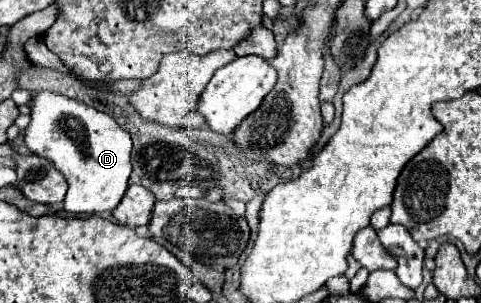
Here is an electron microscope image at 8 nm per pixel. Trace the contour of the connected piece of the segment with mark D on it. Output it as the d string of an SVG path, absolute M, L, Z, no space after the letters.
M53 91L35 93L25 145L35 155L55 163L65 175L69 191L63 209L67 213L97 215L113 211L123 199L131 175L131 137L109 115Z

